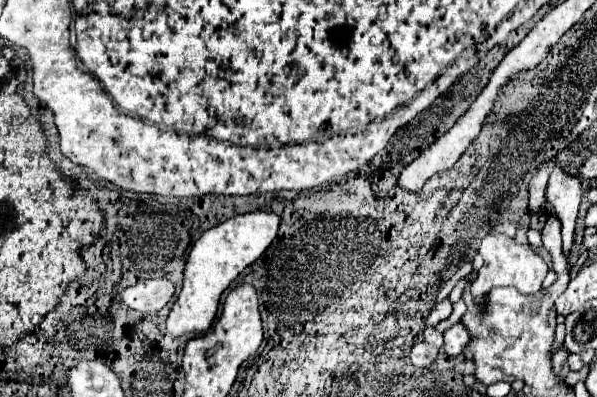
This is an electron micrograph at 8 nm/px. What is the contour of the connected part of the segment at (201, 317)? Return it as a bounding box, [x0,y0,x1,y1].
[166,211,280,337]

